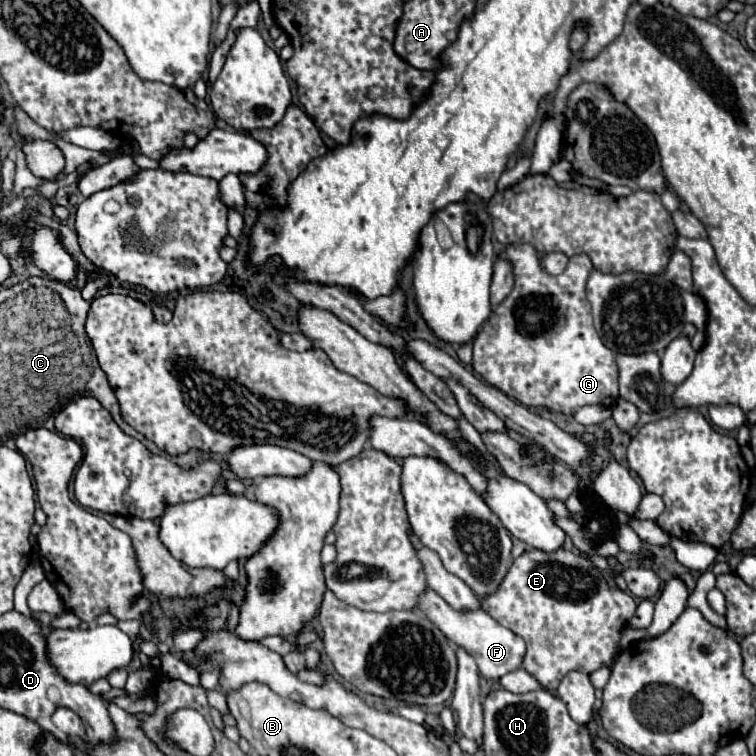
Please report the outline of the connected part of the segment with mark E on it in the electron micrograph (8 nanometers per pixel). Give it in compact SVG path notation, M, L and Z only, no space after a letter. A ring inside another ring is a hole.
M525 551L517 557L501 581L499 589L481 601L481 607L487 615L491 615L497 623L511 629L527 643L527 653L523 657L521 667L535 677L543 689L555 693L559 681L569 671L585 671L593 673L595 669L609 665L613 655L617 653L617 643L623 627L635 613L635 601L627 591L619 591L613 577L607 571L597 569L583 555L575 555L571 551L555 551L553 555L545 555L545 551Z

